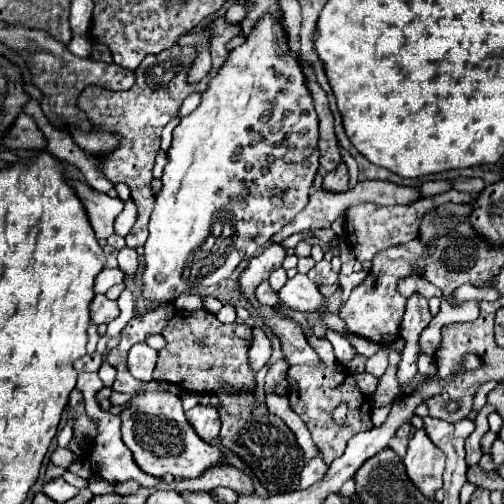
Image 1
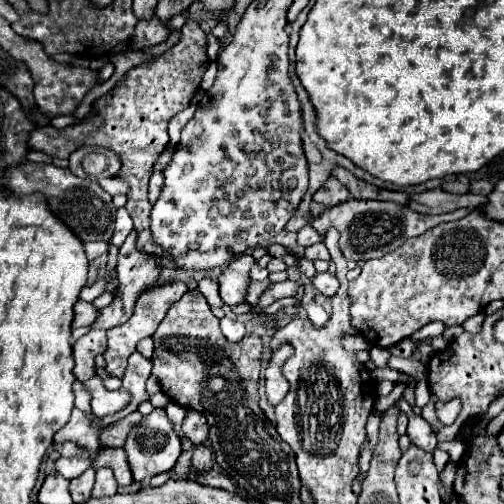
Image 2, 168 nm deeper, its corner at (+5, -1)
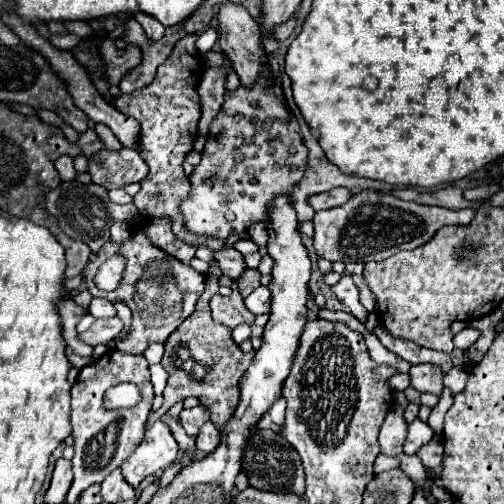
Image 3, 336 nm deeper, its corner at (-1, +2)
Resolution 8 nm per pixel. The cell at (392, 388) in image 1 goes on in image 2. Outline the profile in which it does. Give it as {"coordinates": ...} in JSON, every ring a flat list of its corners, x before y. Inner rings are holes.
{"coordinates":[[370,347,370,359,374,361,376,367,384,367,388,363,390,351,388,349,380,349,380,347]]}

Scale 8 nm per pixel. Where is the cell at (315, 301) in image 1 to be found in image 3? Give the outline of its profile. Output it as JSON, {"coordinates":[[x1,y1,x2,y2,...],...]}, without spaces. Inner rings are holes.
{"coordinates":[[258,286,246,300,246,308,252,314,262,314,262,312,270,312,270,288,268,286]]}

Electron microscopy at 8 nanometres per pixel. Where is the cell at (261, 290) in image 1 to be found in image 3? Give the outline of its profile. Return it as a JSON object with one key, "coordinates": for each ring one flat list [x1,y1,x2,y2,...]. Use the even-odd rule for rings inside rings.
{"coordinates":[[250,268,242,274,242,280,238,280,238,290,240,290,242,298,246,298,254,288,260,286,260,276,262,274,258,270,250,270]]}

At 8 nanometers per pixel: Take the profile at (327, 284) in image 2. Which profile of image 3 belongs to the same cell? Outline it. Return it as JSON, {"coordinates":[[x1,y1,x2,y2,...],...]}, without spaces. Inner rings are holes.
{"coordinates":[[344,272,342,278,340,278,340,282,332,286,332,292,336,294,336,298,338,298,354,316,356,316,356,312,364,310,364,308,360,306,360,302,358,302,358,288,356,288,356,284,352,282,352,276,350,276,348,272]]}

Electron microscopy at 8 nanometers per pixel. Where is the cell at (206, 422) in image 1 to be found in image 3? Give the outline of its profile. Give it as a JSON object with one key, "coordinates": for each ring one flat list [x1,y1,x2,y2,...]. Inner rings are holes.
{"coordinates":[[196,406,196,408,184,408,182,412,180,412,180,422,182,422,182,426,184,426,184,430,188,432,188,436,198,436,198,430,200,430,200,426,202,424,206,424,210,420,210,414,206,412,206,408,202,408,202,406]]}

